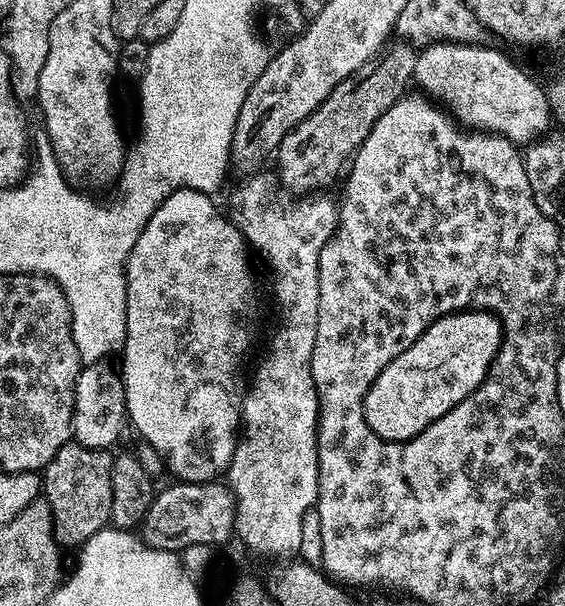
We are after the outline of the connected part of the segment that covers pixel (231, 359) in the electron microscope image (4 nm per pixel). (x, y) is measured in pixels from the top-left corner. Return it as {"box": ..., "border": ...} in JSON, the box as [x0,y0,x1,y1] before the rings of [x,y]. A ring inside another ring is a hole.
{"box":[121,189,255,483],"border":[[[181,189],[169,193],[165,201],[149,217],[145,229],[141,229],[141,237],[132,245],[127,258],[127,332],[123,342],[121,358],[121,378],[125,389],[127,402],[127,417],[130,426],[139,430],[139,435],[167,462],[169,470],[175,474],[176,480],[185,483],[209,483],[218,480],[231,464],[235,452],[235,441],[241,430],[241,400],[245,394],[244,388],[239,387],[239,366],[243,363],[243,354],[251,343],[251,335],[247,332],[247,318],[251,315],[251,290],[255,287],[255,279],[251,276],[251,267],[247,264],[249,248],[247,241],[238,227],[228,218],[223,217],[215,208],[210,194],[205,191]]]}

